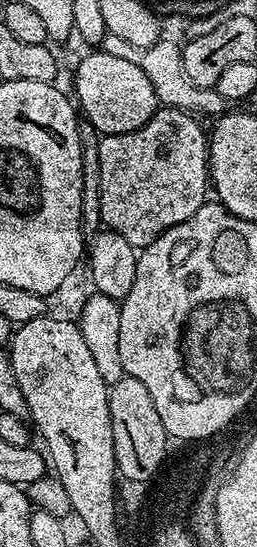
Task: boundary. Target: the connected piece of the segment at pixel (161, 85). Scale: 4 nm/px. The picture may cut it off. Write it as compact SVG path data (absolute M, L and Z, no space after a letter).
M106 34L105 40L99 44L100 50L111 53L115 57L123 57L127 60L138 60L140 68L143 69L151 81L152 88L155 89L158 102L164 107L179 108L192 115L210 115L216 117L224 114L227 104L223 97L220 97L216 88L199 87L191 85L183 72L182 46L175 41L161 38L153 46L142 48L139 52L136 48L129 47L127 41L119 41L119 37Z

